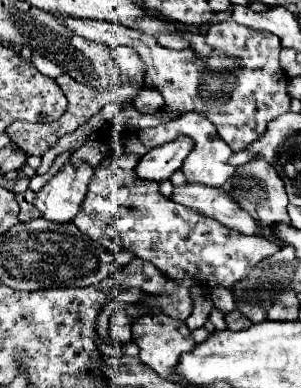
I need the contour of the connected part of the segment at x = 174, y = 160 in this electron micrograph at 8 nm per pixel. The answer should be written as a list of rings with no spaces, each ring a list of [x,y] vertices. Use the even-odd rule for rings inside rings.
[[[179,138],[175,142],[157,146],[139,160],[139,164],[135,166],[135,176],[139,180],[149,180],[149,182],[169,180],[171,174],[181,168],[191,148],[193,142],[189,138]]]

